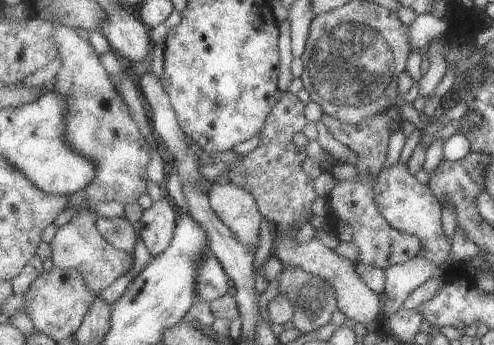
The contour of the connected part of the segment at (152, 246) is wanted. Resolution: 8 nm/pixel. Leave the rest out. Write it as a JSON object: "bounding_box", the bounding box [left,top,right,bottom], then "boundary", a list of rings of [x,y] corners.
{"bounding_box":[141,195,179,257],"boundary":[[[166,195],[144,210],[141,238],[149,252],[157,257],[172,243],[178,225],[179,211]]]}

